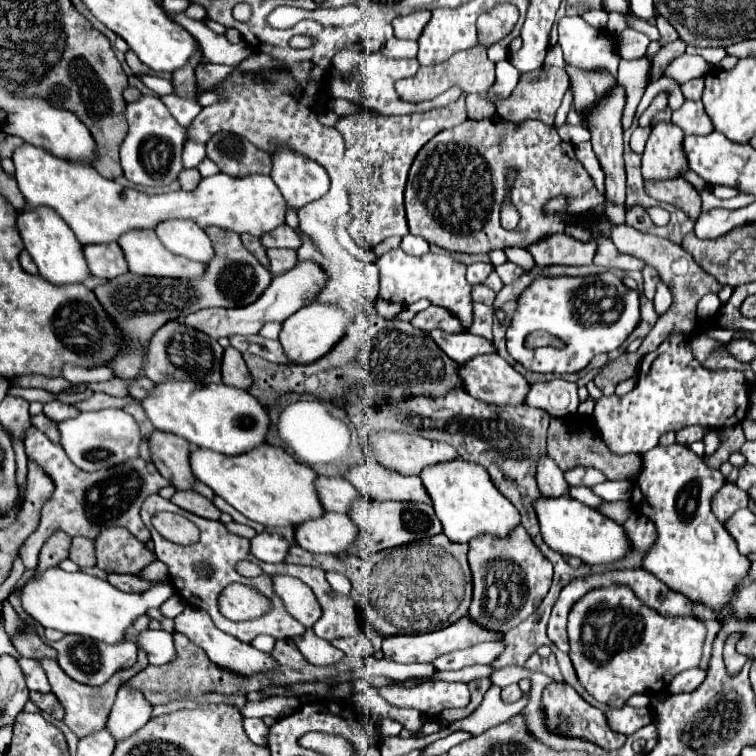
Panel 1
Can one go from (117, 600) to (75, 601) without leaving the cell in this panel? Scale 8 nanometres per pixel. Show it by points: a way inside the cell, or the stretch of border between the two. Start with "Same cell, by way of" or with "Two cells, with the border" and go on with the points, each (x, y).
Same cell, by way of (95, 600)

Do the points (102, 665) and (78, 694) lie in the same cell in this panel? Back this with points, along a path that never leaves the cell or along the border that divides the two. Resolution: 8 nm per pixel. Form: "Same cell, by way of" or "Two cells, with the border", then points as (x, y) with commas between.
Two cells, with the border (56, 659), (59, 667), (72, 680), (83, 685), (101, 686), (109, 681), (115, 673), (131, 668), (137, 662), (138, 649)

